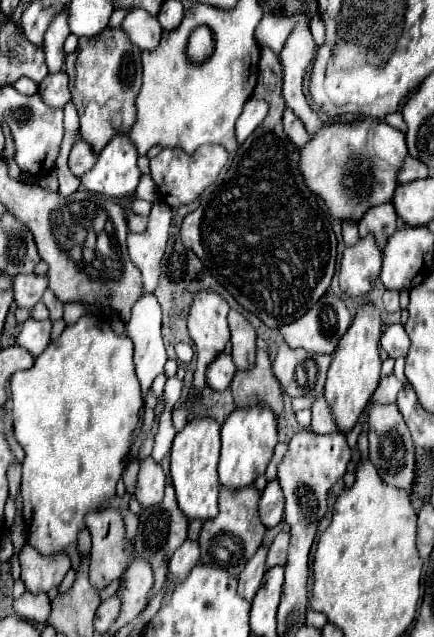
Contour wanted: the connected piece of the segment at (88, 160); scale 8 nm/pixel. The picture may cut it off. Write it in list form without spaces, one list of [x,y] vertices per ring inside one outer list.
[[[81,140],[73,146],[73,150],[69,154],[69,170],[77,178],[81,178],[85,172],[89,172],[95,166],[97,158],[99,158],[99,154],[93,150],[93,146],[89,146],[89,142]]]

